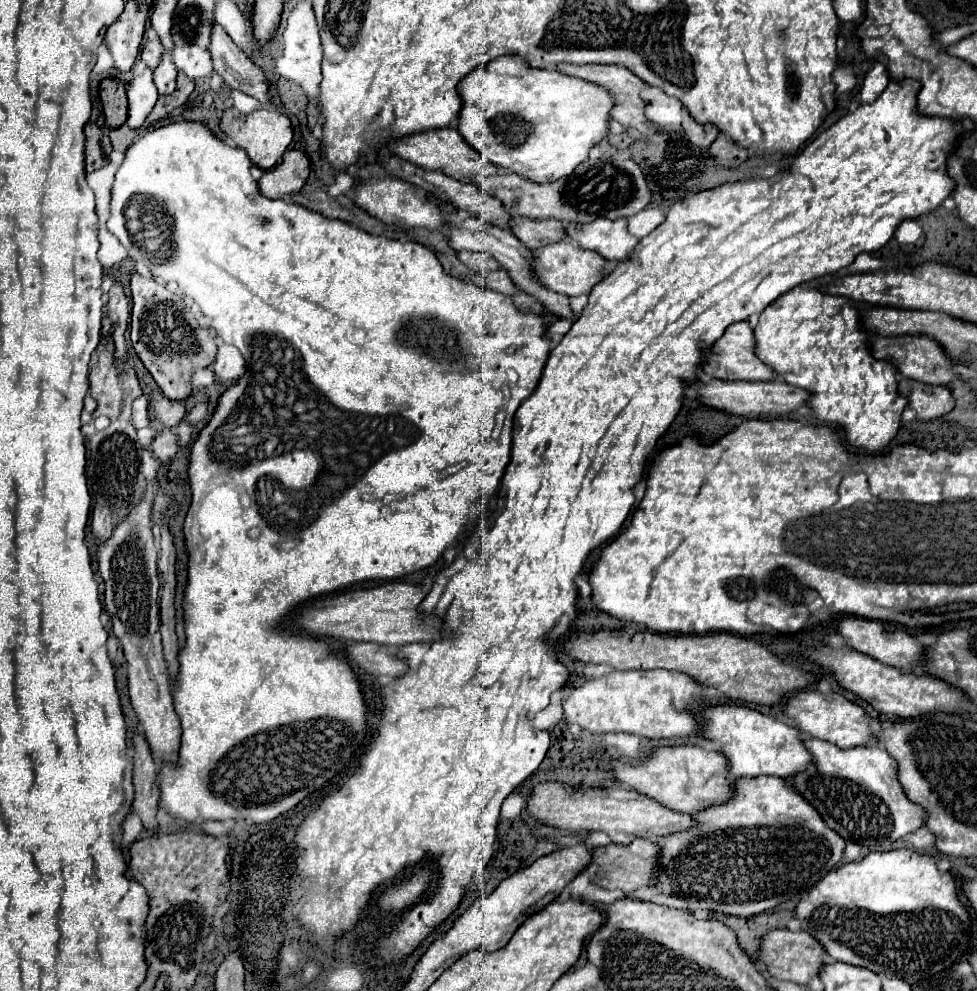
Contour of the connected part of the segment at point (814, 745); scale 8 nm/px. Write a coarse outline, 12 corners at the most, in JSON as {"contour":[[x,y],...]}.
{"contour":[[804,740],[786,780],[846,842],[924,826],[882,746]]}

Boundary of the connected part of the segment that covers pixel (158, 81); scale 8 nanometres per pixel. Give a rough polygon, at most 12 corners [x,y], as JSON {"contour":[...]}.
{"contour":[[168,52],[154,68],[154,84],[160,94],[176,88],[176,66]]}

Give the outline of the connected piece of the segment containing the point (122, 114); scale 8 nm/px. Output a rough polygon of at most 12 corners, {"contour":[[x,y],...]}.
{"contour":[[118,78],[100,82],[106,126],[122,126],[128,98]]}

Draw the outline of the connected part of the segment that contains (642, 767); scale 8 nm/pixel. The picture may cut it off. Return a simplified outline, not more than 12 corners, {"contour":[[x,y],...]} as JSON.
{"contour":[[660,746],[614,780],[674,812],[732,796],[720,752]]}

